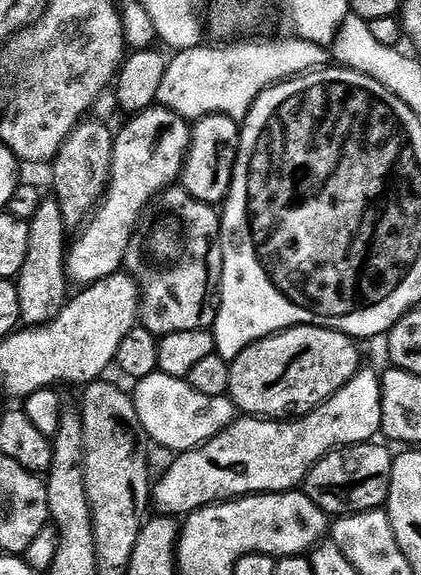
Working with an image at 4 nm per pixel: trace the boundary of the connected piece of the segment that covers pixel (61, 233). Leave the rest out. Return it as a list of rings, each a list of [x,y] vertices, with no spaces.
[[[43,200],[36,208],[36,216],[30,221],[28,232],[28,257],[24,259],[24,268],[20,268],[16,279],[18,299],[20,300],[20,319],[27,327],[44,326],[65,308],[66,294],[66,255],[68,253],[68,231],[64,216],[57,202]]]

